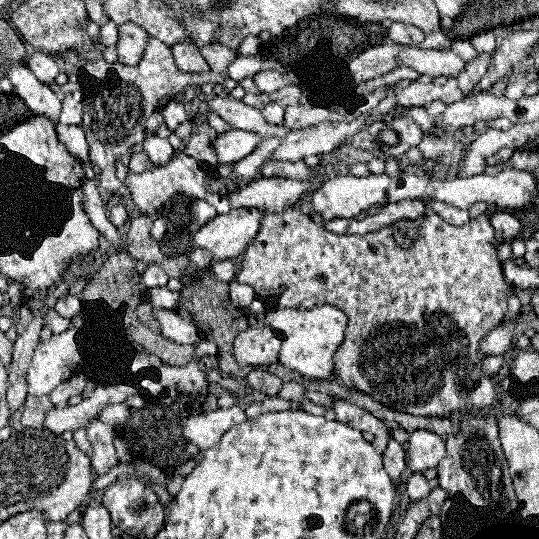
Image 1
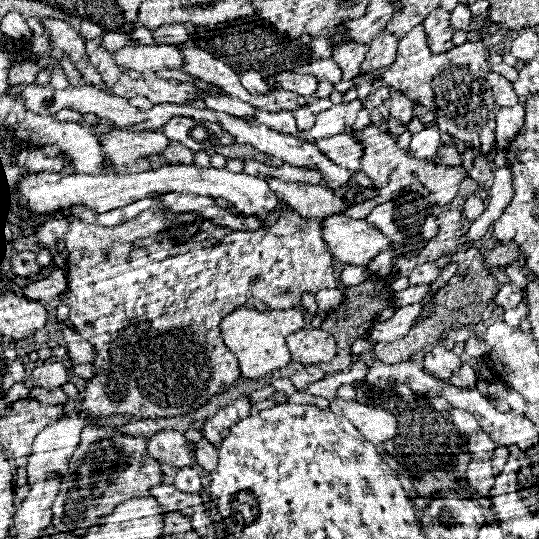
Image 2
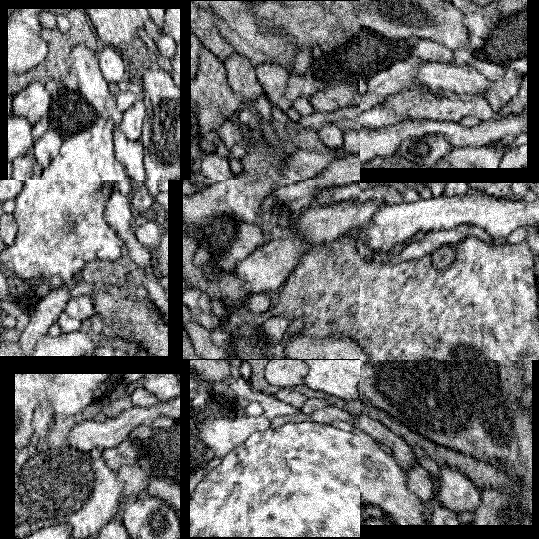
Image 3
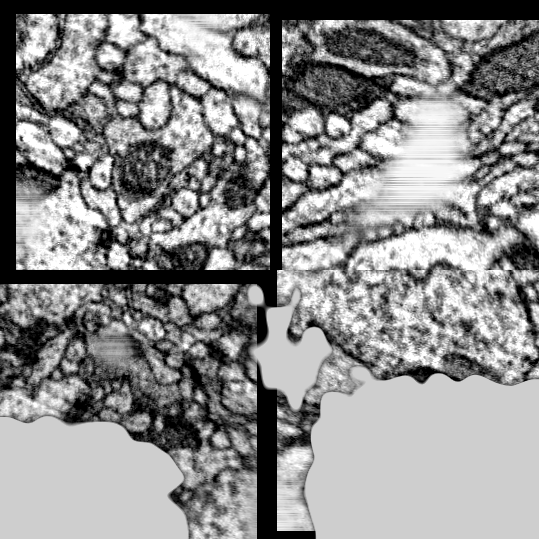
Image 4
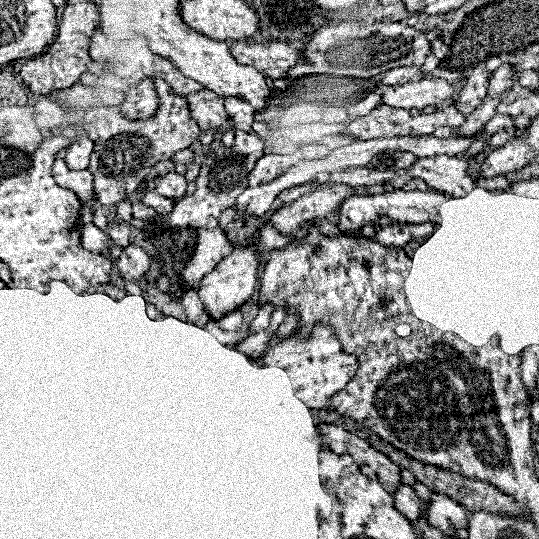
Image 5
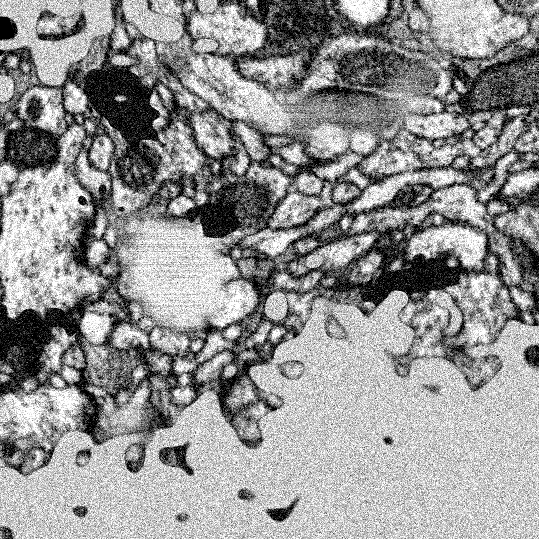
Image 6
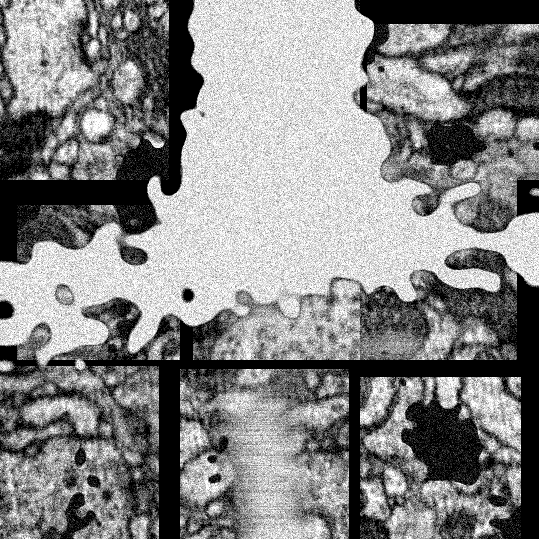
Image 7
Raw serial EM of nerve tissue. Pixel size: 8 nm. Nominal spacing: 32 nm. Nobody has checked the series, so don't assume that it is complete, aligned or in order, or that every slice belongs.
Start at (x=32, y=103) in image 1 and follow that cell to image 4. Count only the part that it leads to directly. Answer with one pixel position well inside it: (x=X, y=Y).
(x=33, y=141)

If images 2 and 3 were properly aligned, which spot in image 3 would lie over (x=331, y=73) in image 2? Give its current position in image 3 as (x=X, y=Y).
(x=293, y=91)

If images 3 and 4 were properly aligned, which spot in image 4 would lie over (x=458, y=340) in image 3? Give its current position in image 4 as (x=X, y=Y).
(x=452, y=352)

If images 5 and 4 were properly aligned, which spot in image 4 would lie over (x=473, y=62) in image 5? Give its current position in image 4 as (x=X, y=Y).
(x=490, y=94)

